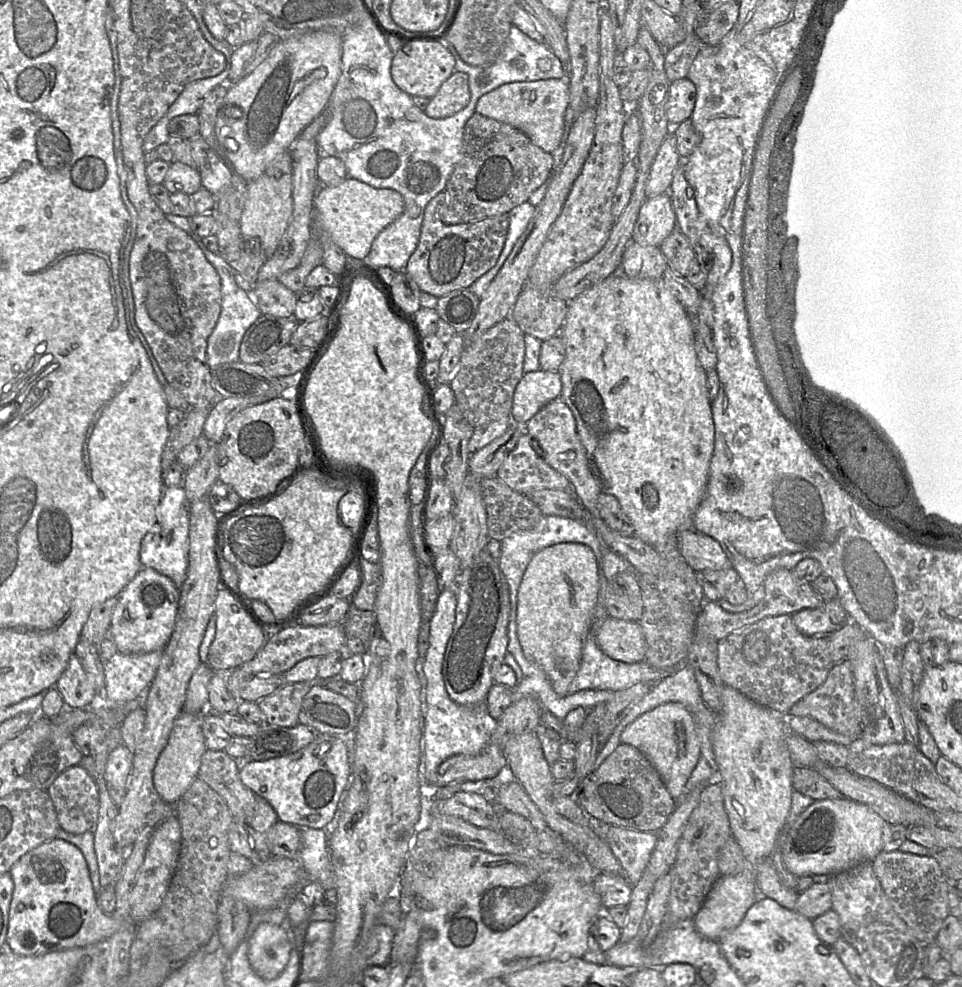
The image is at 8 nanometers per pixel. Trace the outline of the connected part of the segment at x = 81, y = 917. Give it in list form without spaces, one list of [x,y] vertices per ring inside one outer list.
[[[53,838],[31,849],[9,870],[14,882],[10,902],[5,945],[20,956],[40,955],[51,951],[90,946],[110,937],[120,929],[120,921],[105,914],[97,904],[86,860],[72,843]]]

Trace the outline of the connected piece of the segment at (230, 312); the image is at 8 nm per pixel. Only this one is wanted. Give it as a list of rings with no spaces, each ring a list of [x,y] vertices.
[[[202,249],[207,260],[214,266],[221,280],[221,312],[213,332],[207,340],[206,358],[210,369],[225,363],[239,361],[240,344],[245,332],[262,314],[251,293],[240,288],[231,281],[227,272],[227,262],[219,254]]]

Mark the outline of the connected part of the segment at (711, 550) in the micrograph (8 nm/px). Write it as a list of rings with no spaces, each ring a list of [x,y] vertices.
[[[696,530],[678,535],[678,548],[694,571],[724,570],[733,568],[719,542]]]

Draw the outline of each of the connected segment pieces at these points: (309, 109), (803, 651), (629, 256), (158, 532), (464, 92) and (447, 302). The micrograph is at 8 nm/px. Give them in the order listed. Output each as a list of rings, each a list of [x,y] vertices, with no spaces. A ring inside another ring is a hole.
[[[313,31],[280,40],[268,57],[250,74],[228,84],[224,111],[218,113],[216,135],[225,149],[225,159],[232,171],[246,181],[259,177],[268,165],[284,151],[290,151],[299,134],[328,105],[342,70],[342,37],[335,32]],[[239,108],[240,118],[229,118],[226,111]]]
[[[790,614],[764,618],[718,642],[718,671],[723,683],[753,702],[785,715],[786,719],[792,716],[788,713],[793,705],[825,682],[833,666],[827,637],[816,638],[802,634]]]
[[[632,240],[623,252],[620,268],[632,279],[661,279],[667,263],[658,246],[641,246]]]
[[[182,485],[165,489],[156,521],[142,540],[140,561],[142,568],[152,568],[169,577],[178,589],[183,585],[189,562],[189,503]]]
[[[454,71],[440,86],[437,93],[430,98],[424,113],[435,119],[453,116],[464,109],[470,101],[468,75]]]
[[[469,288],[458,289],[438,298],[436,311],[456,333],[464,333],[478,312],[479,301]]]

